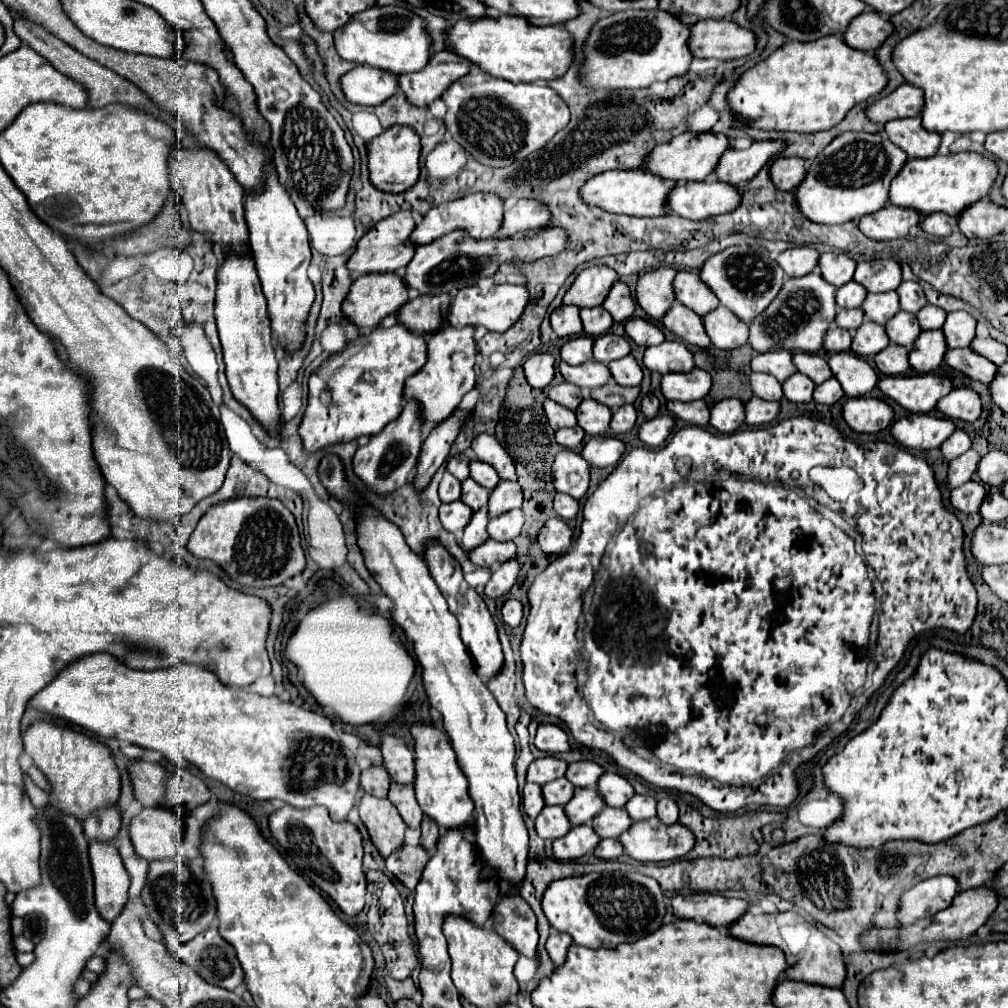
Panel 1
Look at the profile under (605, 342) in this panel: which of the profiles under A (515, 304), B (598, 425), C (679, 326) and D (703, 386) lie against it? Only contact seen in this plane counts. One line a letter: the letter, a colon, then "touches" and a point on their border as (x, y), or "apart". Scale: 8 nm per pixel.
A: apart
B: apart
C: apart
D: apart

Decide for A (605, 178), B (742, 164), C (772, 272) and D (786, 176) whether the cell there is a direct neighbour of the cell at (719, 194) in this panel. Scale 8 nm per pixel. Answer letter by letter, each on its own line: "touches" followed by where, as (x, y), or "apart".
A: touches (665, 198)
B: touches (723, 181)
C: apart
D: apart

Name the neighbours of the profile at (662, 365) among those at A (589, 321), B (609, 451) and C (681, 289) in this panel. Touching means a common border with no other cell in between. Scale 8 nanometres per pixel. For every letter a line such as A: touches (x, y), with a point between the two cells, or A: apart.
A: apart
B: apart
C: apart

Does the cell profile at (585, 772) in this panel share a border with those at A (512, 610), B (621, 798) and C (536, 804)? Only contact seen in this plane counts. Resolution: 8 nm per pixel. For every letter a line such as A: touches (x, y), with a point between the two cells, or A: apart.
A: apart
B: touches (598, 779)
C: apart

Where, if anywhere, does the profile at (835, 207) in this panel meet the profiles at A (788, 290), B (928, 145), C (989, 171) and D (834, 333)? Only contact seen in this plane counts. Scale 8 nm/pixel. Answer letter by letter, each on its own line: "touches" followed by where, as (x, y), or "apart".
A: apart
B: touches (895, 144)
C: touches (895, 176)
D: apart

